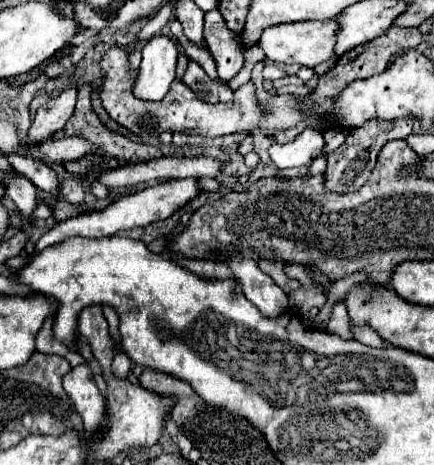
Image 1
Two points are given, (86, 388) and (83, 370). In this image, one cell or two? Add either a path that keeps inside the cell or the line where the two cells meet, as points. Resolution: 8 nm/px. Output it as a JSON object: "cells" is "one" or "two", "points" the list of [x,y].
{"cells":"one","points":[[77,381]]}

